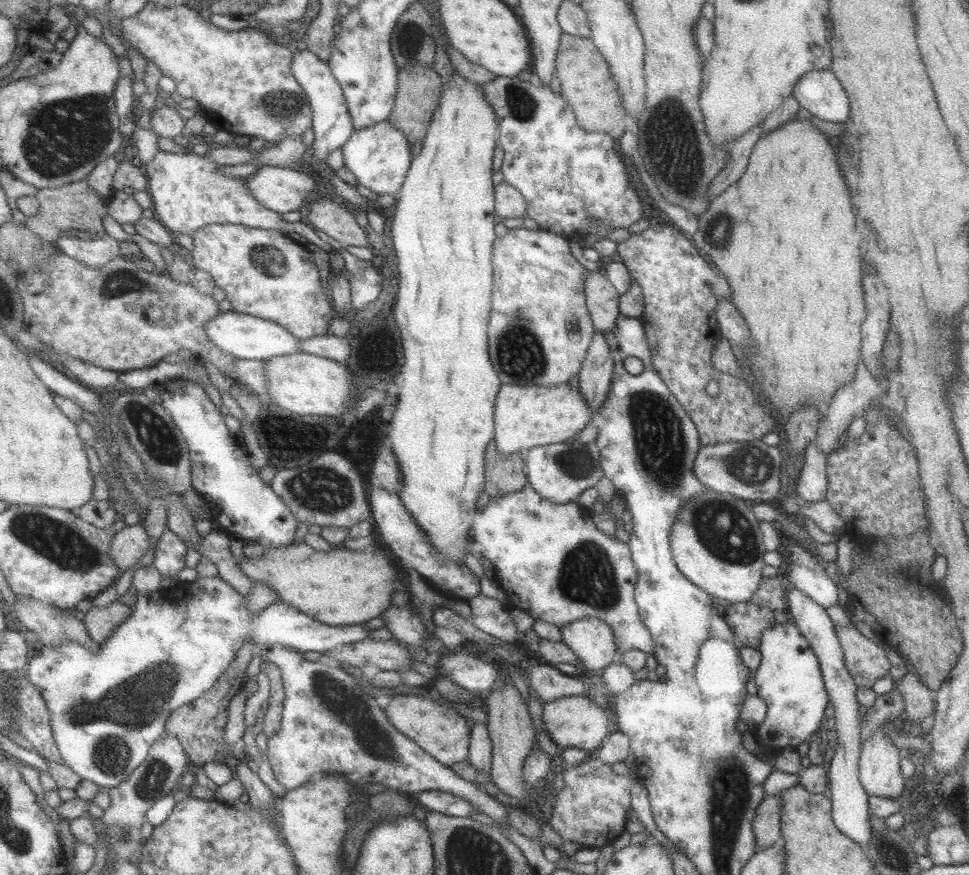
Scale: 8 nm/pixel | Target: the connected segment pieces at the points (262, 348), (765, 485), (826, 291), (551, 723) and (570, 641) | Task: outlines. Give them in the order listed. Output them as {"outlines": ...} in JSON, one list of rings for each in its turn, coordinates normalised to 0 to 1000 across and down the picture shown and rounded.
{"outlines":[[[[247,355],[226,358],[211,373],[224,397],[252,411],[276,411],[282,407],[298,407],[309,401],[309,386],[285,368]]],[[[783,502],[776,504],[743,505],[735,509],[722,509],[715,527],[715,542],[723,554],[741,565],[752,565],[772,575],[794,574],[804,565],[808,523],[801,510],[793,510]]],[[[820,134],[808,144],[785,154],[773,177],[773,187],[771,187],[771,194],[768,194],[767,201],[764,201],[759,210],[754,210],[740,226],[734,227],[734,233],[730,235],[730,240],[720,249],[719,263],[710,270],[714,281],[733,299],[752,326],[752,330],[754,330],[753,344],[767,362],[775,383],[773,395],[766,400],[769,413],[772,414],[771,418],[773,418],[769,418],[772,433],[779,441],[797,473],[805,479],[809,479],[825,469],[830,462],[833,464],[838,462],[842,466],[846,481],[847,477],[852,473],[853,465],[863,446],[881,433],[882,422],[889,408],[888,373],[893,366],[894,354],[891,343],[891,328],[889,328],[891,313],[889,313],[888,286],[884,283],[886,274],[884,274],[882,258],[880,258],[882,247],[878,242],[878,235],[876,235],[876,229],[872,222],[872,213],[870,213],[870,203],[864,194],[862,177],[856,162],[858,159],[846,152],[836,137],[827,137]]],[[[581,795],[560,803],[562,835],[576,856],[596,855],[604,859],[614,859],[626,841],[627,811],[621,802],[610,795]]],[[[603,706],[580,717],[581,734],[599,752],[599,769],[606,771],[636,755],[633,720],[618,706]]]]}

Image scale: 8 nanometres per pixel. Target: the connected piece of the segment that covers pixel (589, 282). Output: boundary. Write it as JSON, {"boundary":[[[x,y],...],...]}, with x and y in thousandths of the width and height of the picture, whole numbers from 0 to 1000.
{"boundary":[[[622,310],[604,313],[604,345],[612,373],[618,379],[633,375],[637,354],[638,339],[640,336],[626,321]]]}

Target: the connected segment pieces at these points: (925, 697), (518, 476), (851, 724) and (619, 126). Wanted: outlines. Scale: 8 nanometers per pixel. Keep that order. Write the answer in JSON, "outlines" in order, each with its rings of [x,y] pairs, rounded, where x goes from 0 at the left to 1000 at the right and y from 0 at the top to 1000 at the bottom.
{"outlines":[[[[938,766],[922,782],[934,803],[933,815],[936,822],[946,827],[960,822],[962,800],[959,790],[961,789],[950,781],[950,776],[943,768]]],[[[511,502],[505,506],[502,521],[505,543],[499,561],[506,570],[537,562],[547,554],[542,521],[543,517],[538,515],[519,521]]],[[[815,667],[811,669],[811,674],[811,699],[816,702],[825,722],[834,731],[848,770],[856,803],[860,807],[864,850],[862,850],[862,859],[852,883],[854,889],[852,909],[857,914],[857,934],[864,950],[867,950],[872,957],[885,966],[896,965],[895,961],[899,959],[896,927],[896,912],[898,910],[888,897],[885,890],[890,821],[886,818],[886,806],[882,798],[884,784],[871,762],[869,741],[860,720],[860,713],[851,701],[851,695],[841,690],[833,679],[817,672]]],[[[582,38],[576,59],[574,87],[579,96],[579,106],[587,112],[587,119],[594,127],[596,139],[605,150],[622,151],[636,160],[645,151],[644,122],[640,120],[640,104],[636,102],[636,90],[627,80],[627,72],[615,56],[610,43],[600,43]]]]}

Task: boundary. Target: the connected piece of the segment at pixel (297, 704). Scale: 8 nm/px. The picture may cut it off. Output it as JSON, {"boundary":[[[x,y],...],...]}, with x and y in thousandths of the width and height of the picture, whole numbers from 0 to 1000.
{"boundary":[[[278,737],[269,738],[271,747],[275,749],[276,754],[282,760],[286,760],[291,766],[291,774],[293,775],[293,782],[295,786],[295,800],[293,803],[293,814],[292,814],[292,826],[290,827],[289,837],[285,842],[280,842],[277,845],[277,869],[281,875],[281,881],[286,889],[286,893],[295,901],[296,905],[299,905],[302,902],[309,902],[311,897],[317,896],[319,893],[326,890],[328,887],[333,887],[336,885],[351,885],[358,888],[366,889],[367,891],[376,893],[379,895],[391,895],[397,899],[402,899],[408,902],[413,906],[423,906],[423,905],[437,905],[437,904],[457,904],[461,906],[469,907],[470,910],[475,910],[480,914],[483,914],[486,919],[489,919],[493,926],[498,930],[504,930],[511,941],[515,943],[525,943],[525,928],[524,922],[521,922],[517,917],[513,915],[507,907],[498,905],[494,897],[491,894],[485,893],[484,890],[478,889],[476,886],[471,885],[465,877],[461,877],[458,872],[453,871],[447,866],[445,862],[442,862],[437,854],[431,853],[425,843],[422,843],[421,840],[415,839],[410,832],[404,826],[404,823],[398,816],[398,811],[393,809],[389,805],[389,800],[379,793],[370,779],[360,768],[356,768],[354,763],[350,763],[345,758],[340,758],[338,755],[331,754],[326,757],[320,757],[313,752],[313,746],[303,741],[294,741],[293,738],[282,738],[281,741]]]}

